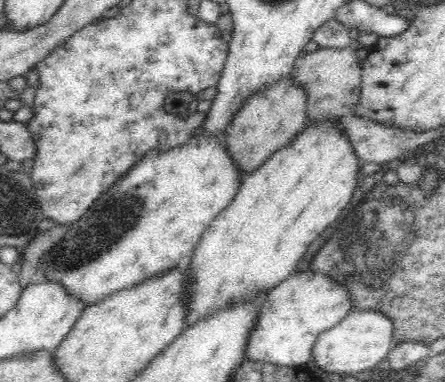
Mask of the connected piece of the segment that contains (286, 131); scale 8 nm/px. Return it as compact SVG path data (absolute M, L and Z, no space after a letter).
M290 75L262 88L243 103L224 133L228 156L230 156L232 164L236 166L236 170L240 170L242 177L260 167L264 160L268 159L276 150L286 147L307 126L305 105L306 92L292 82Z

